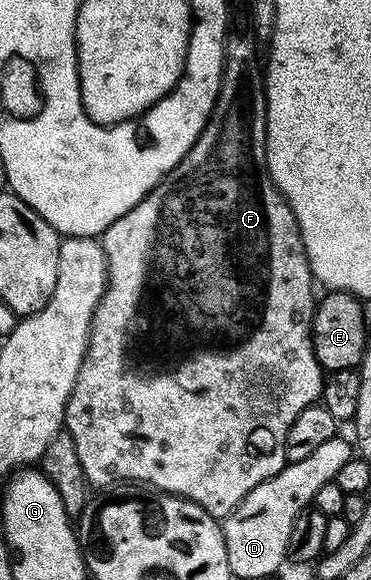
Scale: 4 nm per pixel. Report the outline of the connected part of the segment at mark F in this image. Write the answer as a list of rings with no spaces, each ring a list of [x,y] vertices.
[[[232,24],[228,28],[217,103],[201,135],[173,171],[102,233],[101,244],[107,257],[107,290],[91,320],[91,341],[87,344],[77,383],[67,400],[65,418],[65,431],[73,435],[77,459],[81,459],[88,486],[106,487],[113,479],[142,483],[162,493],[189,499],[216,519],[226,519],[253,487],[261,487],[261,483],[273,479],[289,464],[285,455],[289,427],[293,427],[293,419],[307,405],[314,405],[322,398],[325,380],[325,370],[320,367],[311,342],[311,320],[317,304],[317,293],[311,290],[311,264],[291,206],[267,170],[267,91],[259,48],[260,42],[250,24]]]

